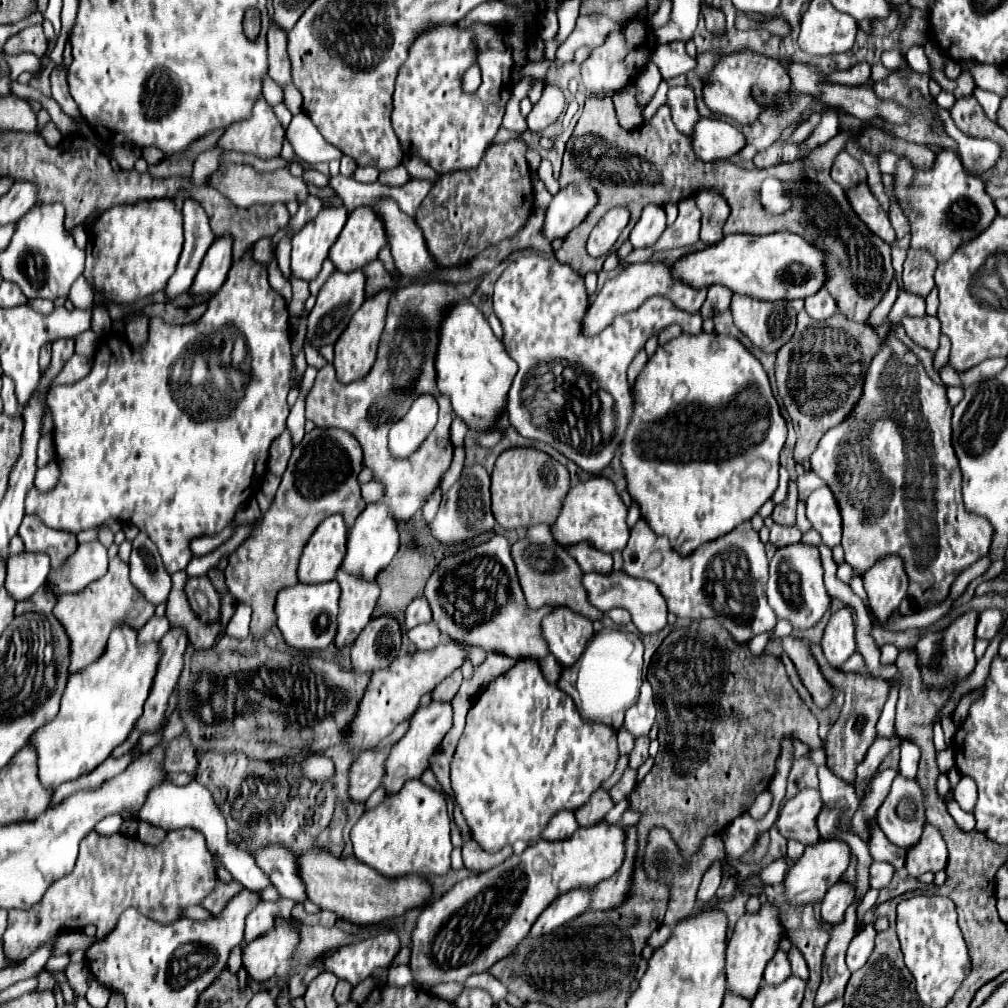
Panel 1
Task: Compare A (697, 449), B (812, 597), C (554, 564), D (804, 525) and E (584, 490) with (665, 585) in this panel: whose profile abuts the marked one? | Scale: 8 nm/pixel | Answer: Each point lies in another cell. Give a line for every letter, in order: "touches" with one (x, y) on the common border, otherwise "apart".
A: touches (693, 550)
B: touches (765, 593)
C: apart
D: apart
E: touches (627, 540)

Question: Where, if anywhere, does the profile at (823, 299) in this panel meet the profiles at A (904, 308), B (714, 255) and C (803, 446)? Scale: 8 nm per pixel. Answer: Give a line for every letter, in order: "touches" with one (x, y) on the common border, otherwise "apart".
A: apart
B: touches (814, 293)
C: touches (815, 318)

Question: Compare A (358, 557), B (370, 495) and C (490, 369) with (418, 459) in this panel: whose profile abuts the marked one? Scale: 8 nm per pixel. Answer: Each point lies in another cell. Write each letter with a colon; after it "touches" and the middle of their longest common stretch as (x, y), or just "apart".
A: touches (389, 511)
B: touches (381, 487)
C: touches (435, 355)

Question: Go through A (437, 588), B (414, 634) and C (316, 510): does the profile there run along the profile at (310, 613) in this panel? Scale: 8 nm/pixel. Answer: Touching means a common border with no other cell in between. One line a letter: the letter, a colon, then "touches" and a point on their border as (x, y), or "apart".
A: apart
B: apart
C: touches (275, 602)

